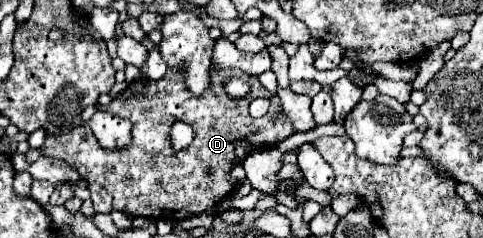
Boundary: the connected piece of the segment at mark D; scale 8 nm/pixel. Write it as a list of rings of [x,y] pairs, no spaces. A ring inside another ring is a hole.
[[[169,67],[167,75],[159,81],[137,79],[109,103],[109,113],[133,123],[127,147],[113,151],[103,149],[93,131],[87,125],[81,125],[63,135],[47,137],[43,153],[67,161],[67,165],[75,167],[87,183],[105,187],[113,197],[113,209],[129,217],[151,217],[159,211],[167,221],[181,221],[199,215],[235,189],[235,183],[227,177],[231,167],[241,165],[255,149],[273,147],[295,133],[281,111],[279,99],[271,97],[257,77],[245,75],[239,69],[225,69],[215,75],[211,73],[211,81],[213,87],[199,97],[187,91],[181,73],[175,67]],[[229,77],[247,79],[247,83],[251,83],[251,95],[247,95],[247,99],[231,99],[223,87]],[[257,97],[271,99],[271,107],[265,117],[253,119],[249,115],[249,103]],[[175,121],[185,121],[195,131],[193,143],[183,151],[175,151],[169,141],[169,125]]]

